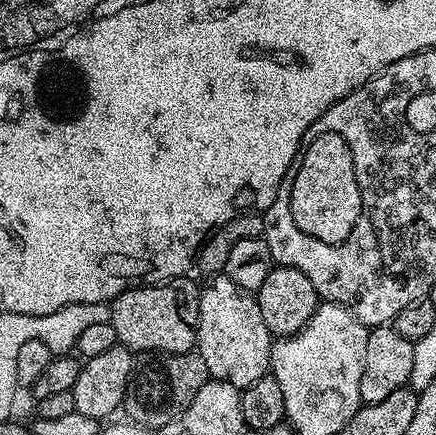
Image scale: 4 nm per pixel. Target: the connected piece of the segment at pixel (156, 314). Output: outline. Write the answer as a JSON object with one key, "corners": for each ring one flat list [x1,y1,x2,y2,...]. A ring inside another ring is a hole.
{"corners":[[188,277,123,291,110,303,117,340,133,353,182,353,193,350,196,347,196,326,200,316,200,292,201,288,195,287]]}

